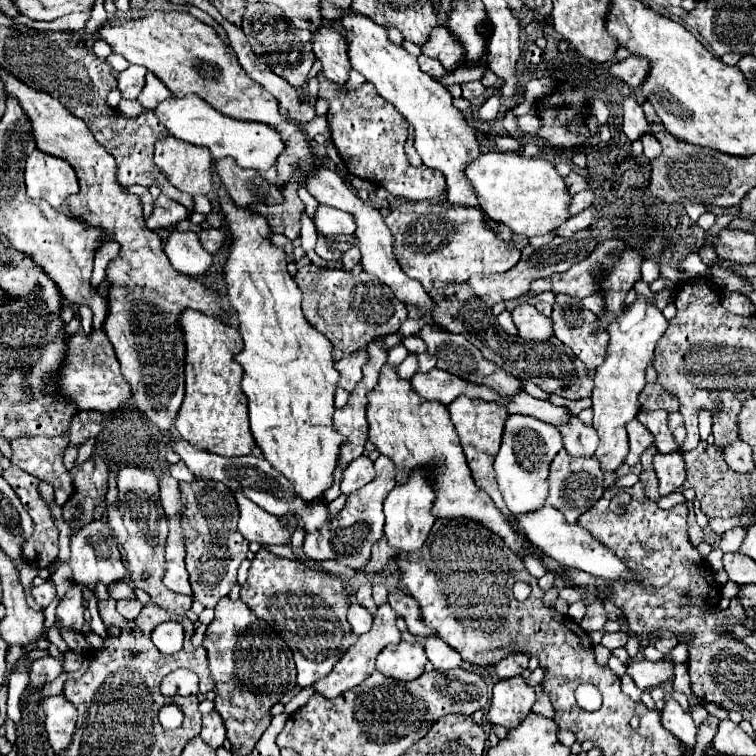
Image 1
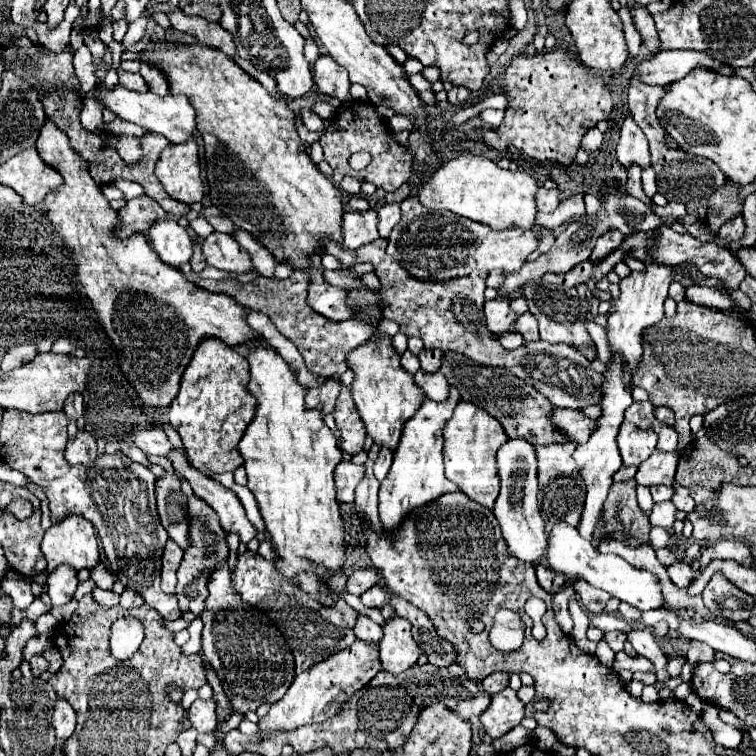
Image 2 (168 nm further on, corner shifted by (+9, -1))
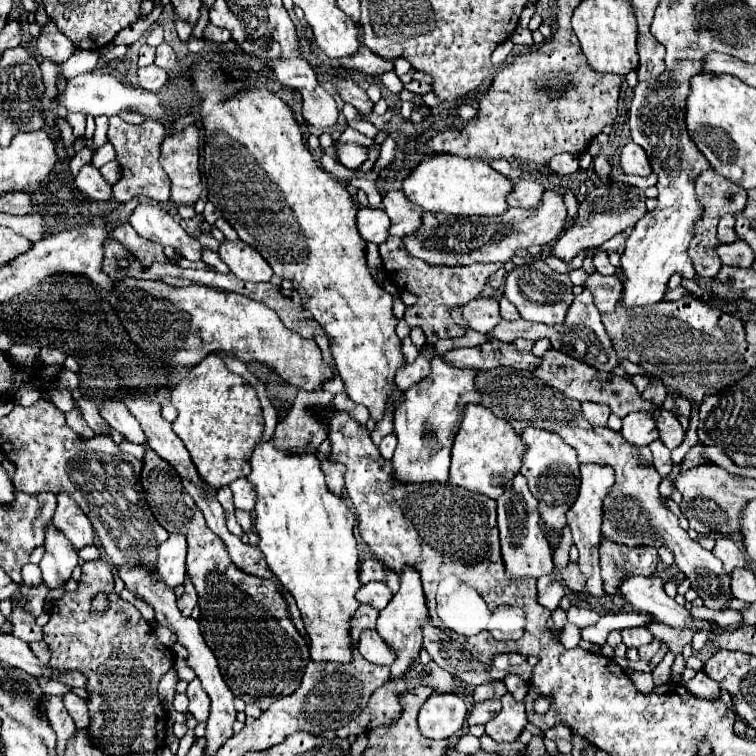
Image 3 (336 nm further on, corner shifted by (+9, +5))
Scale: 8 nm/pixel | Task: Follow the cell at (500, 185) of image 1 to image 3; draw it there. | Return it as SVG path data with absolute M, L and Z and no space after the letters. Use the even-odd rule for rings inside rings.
M432 155L412 169L404 179L404 195L424 211L446 215L500 215L508 209L506 197L512 181L490 169L482 159L464 159L458 155Z

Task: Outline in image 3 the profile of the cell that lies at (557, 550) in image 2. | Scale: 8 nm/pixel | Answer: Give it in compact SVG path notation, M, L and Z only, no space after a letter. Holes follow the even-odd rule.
M628 577L620 585L620 591L624 599L636 607L636 611L642 613L652 613L658 621L672 625L676 629L690 627L696 633L706 631L706 633L716 633L718 627L712 627L708 621L696 621L690 617L686 607L676 605L672 597L664 593L664 583L662 579L648 579L648 577Z

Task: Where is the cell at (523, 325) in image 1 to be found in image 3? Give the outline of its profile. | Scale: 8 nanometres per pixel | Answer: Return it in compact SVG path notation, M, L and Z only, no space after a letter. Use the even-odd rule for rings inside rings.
M472 299L460 309L452 309L454 321L464 325L466 329L474 329L478 333L490 333L500 321L498 301L494 299Z

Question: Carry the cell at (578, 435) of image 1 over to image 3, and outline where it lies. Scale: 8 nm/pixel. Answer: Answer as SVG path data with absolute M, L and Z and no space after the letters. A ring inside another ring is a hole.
M582 403L582 411L584 411L584 417L586 417L592 425L606 425L606 421L608 421L608 417L610 417L610 407L608 407L608 405Z

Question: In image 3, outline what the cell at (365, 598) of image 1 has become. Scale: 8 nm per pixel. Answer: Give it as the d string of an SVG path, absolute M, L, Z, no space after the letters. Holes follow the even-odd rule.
M370 557L370 559L364 559L360 563L360 583L372 583L372 581L386 581L386 567Z

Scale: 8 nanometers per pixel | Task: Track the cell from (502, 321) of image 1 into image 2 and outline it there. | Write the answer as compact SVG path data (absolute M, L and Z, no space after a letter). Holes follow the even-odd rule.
M500 333L500 343L502 343L506 349L516 349L516 347L520 347L520 345L524 343L524 339L522 339L520 333Z

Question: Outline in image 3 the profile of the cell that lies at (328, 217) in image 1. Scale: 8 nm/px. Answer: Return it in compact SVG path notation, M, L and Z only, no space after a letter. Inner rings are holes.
M366 207L358 211L358 231L366 241L380 245L382 241L388 239L388 229L390 229L390 219L382 209Z

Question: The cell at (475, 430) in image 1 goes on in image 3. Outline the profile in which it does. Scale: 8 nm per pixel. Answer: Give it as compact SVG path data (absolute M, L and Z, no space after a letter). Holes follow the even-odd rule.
M466 405L460 431L452 447L452 465L448 483L470 489L474 493L482 493L490 499L498 499L510 485L510 481L518 475L524 453L526 443L508 421L498 419L490 409L482 405Z

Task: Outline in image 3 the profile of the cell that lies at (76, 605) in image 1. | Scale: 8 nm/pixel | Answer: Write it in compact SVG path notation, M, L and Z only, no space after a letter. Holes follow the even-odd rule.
M54 525L46 527L44 549L46 553L40 561L42 579L50 589L58 589L70 579L74 567L78 565L78 555L70 541L66 541L66 537L62 537Z

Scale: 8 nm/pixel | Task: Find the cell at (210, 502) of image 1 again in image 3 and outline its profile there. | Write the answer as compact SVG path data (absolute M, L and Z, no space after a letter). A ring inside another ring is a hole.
M186 577L186 581L184 581L184 587L186 587L186 591L184 591L184 595L178 599L178 609L180 609L180 613L184 615L184 617L190 617L190 613L192 613L192 609L194 609L194 605L196 605L196 589L194 589L194 585L192 585L192 581Z

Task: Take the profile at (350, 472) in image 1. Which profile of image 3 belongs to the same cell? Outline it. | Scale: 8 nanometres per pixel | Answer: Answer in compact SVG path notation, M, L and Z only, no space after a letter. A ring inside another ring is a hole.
M328 459L322 461L322 471L324 471L324 477L326 477L326 485L330 489L330 493L342 497L344 495L344 473L346 473L346 467L342 463L332 463Z

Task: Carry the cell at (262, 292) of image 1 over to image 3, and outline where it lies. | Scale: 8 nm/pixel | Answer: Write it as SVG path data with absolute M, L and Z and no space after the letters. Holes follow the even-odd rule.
M274 441L256 445L250 465L252 471L248 479L256 485L256 531L260 537L260 551L266 557L266 563L270 571L276 575L276 579L284 585L284 589L294 597L302 619L304 629L310 637L310 657L312 661L336 661L336 663L350 663L352 661L352 647L354 639L350 637L350 619L360 607L360 601L356 601L356 591L362 587L358 579L358 547L356 537L352 533L354 529L354 515L346 507L346 503L332 495L324 483L324 473L320 469L320 461L316 459L316 453L304 453L304 455L286 455L272 445Z

